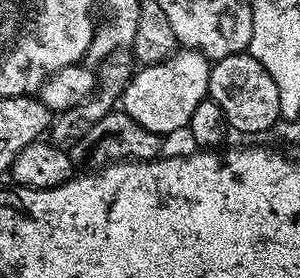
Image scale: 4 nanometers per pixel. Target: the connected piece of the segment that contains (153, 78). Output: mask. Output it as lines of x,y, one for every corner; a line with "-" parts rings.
178,49
170,59
134,70
121,94
120,106
128,115
135,117
143,129
151,129
151,133
168,137
176,131
184,132
189,126
191,115
208,96
210,66
210,60
199,52

